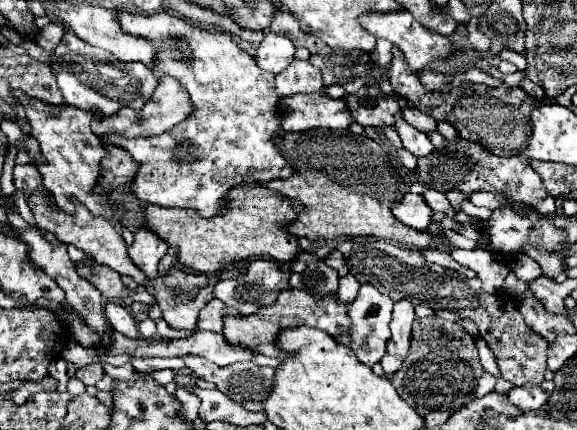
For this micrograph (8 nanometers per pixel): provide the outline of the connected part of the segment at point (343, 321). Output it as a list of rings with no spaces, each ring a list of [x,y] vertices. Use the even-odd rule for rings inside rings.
[[[281,290],[277,300],[271,306],[261,306],[255,314],[251,316],[223,316],[223,336],[229,344],[233,346],[243,346],[251,352],[261,352],[265,356],[271,358],[279,358],[283,356],[281,350],[275,348],[275,338],[279,334],[281,328],[287,326],[311,326],[311,328],[319,328],[325,330],[331,336],[343,334],[349,330],[349,320],[347,320],[347,306],[337,302],[337,296],[329,296],[329,298],[315,298],[303,290]]]

